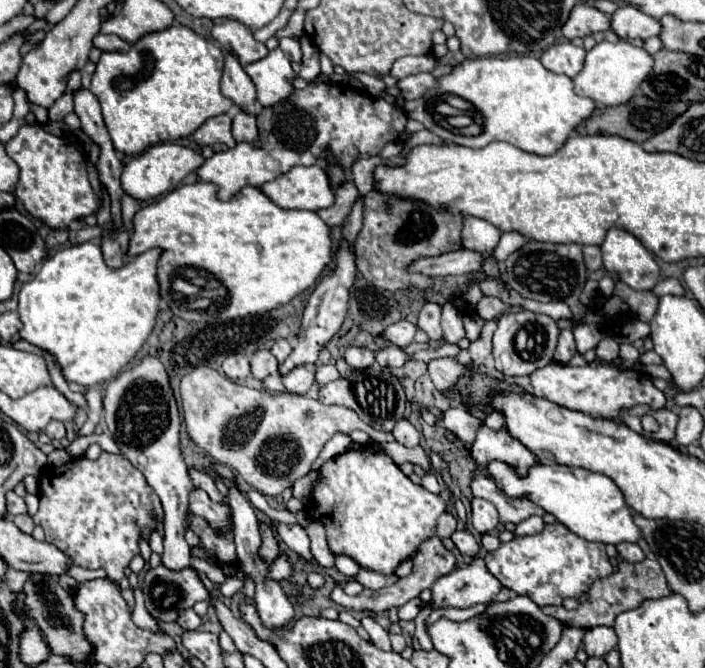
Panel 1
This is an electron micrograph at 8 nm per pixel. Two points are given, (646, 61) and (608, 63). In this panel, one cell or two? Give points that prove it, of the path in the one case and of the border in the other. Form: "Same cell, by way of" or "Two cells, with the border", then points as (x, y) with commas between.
Same cell, by way of (627, 59)

